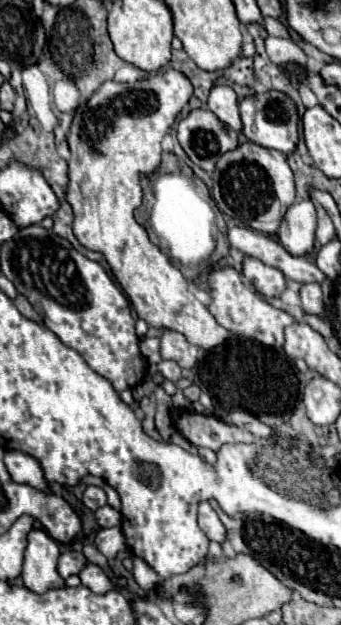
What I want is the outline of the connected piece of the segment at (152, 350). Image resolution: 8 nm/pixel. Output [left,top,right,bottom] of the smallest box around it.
[140,337,162,363]

